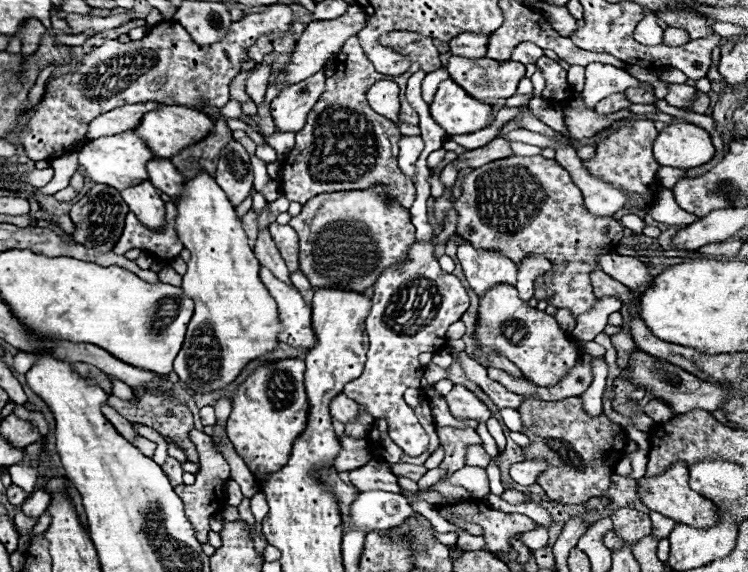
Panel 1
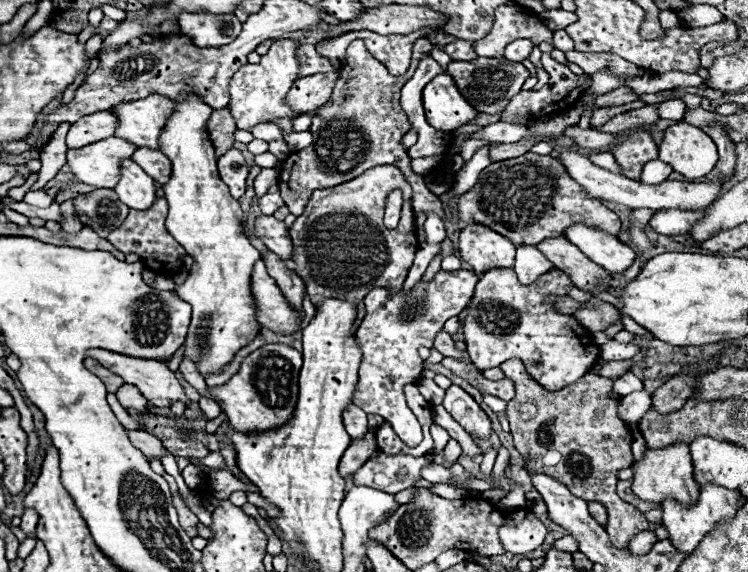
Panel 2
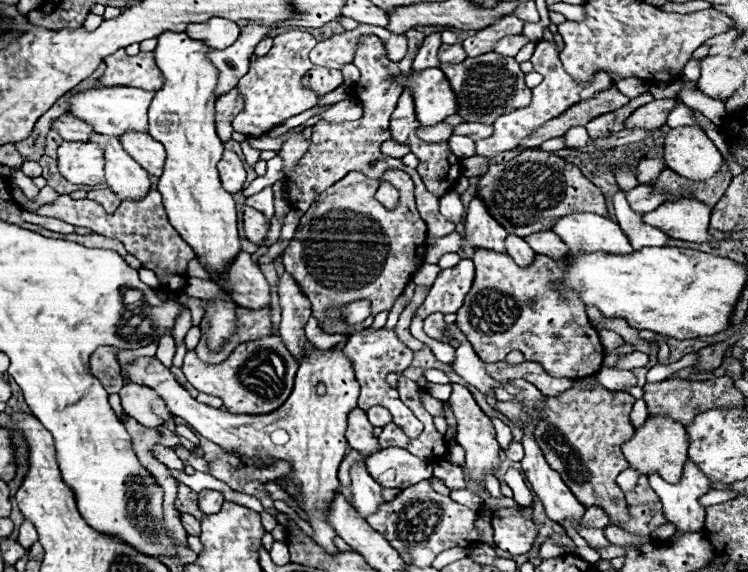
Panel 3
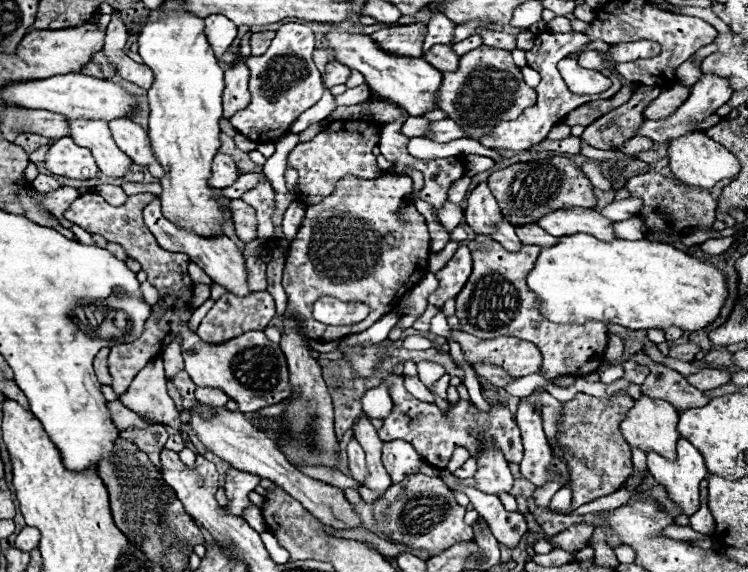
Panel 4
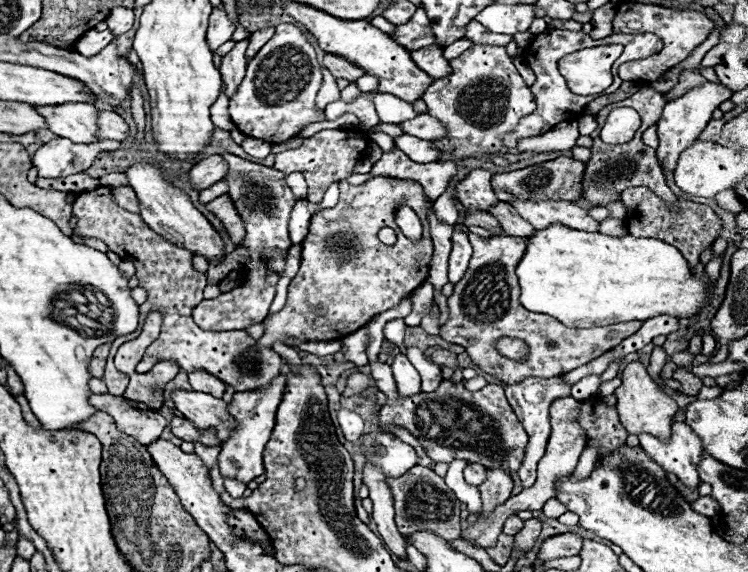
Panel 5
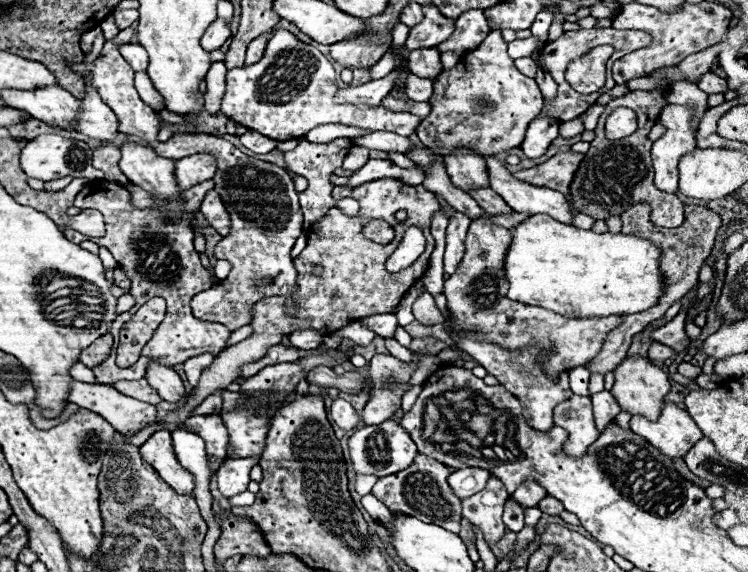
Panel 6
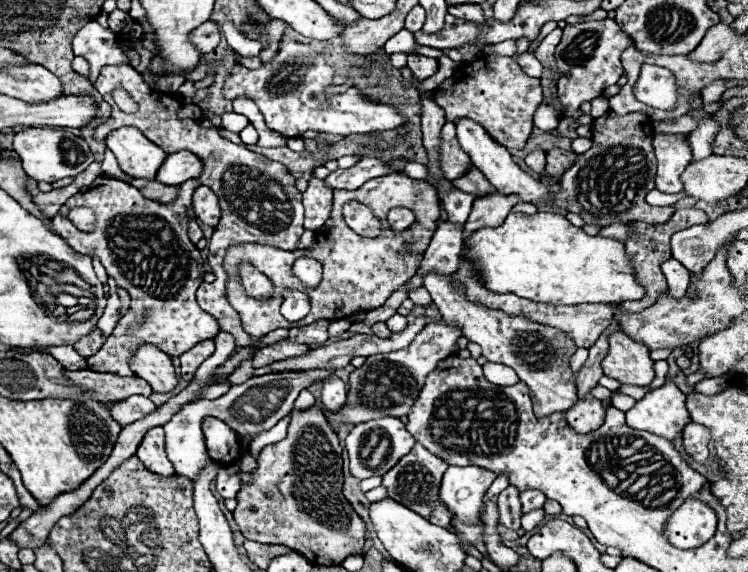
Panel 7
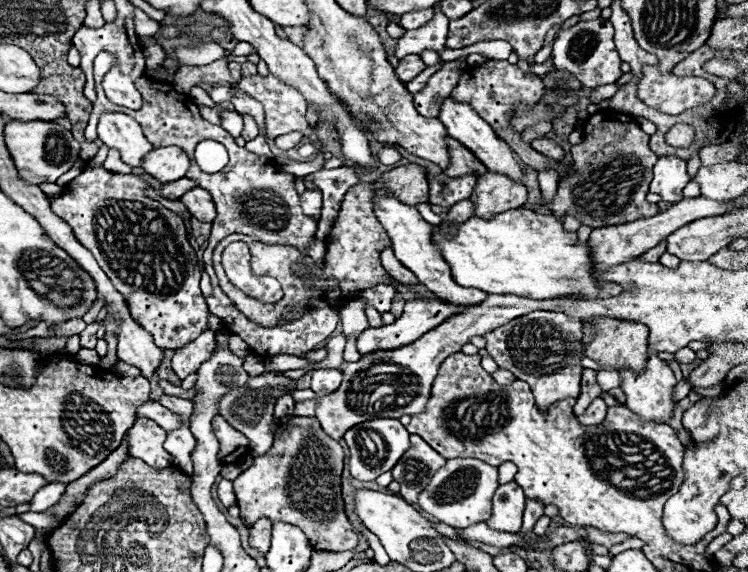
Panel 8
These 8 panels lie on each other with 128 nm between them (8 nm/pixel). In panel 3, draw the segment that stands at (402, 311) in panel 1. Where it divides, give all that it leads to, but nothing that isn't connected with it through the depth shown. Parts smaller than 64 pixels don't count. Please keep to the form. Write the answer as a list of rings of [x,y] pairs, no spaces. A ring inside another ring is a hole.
[[[460,260],[458,266],[450,270],[442,270],[434,280],[424,304],[416,310],[414,316],[426,318],[434,312],[454,314],[464,304],[466,292],[472,288],[474,282],[474,264],[472,260]],[[366,328],[366,330],[356,332],[356,334],[352,334],[348,338],[348,344],[344,346],[344,354],[352,360],[356,378],[358,378],[358,382],[362,386],[360,398],[358,398],[358,408],[368,410],[372,406],[384,406],[392,414],[392,422],[398,424],[398,428],[402,428],[402,432],[406,432],[406,436],[418,438],[420,432],[422,432],[422,422],[410,412],[408,406],[404,406],[404,402],[398,396],[398,390],[392,388],[386,382],[388,374],[402,374],[406,368],[412,366],[414,352],[396,336],[394,330]]]

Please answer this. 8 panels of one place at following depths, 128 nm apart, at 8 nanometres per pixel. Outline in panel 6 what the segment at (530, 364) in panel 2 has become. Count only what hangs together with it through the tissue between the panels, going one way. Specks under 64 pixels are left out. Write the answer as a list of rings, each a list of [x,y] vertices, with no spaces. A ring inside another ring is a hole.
[[[478,218],[470,224],[466,236],[466,254],[458,266],[458,270],[446,280],[444,296],[448,298],[450,320],[444,324],[448,334],[458,332],[462,328],[462,336],[482,334],[482,340],[490,340],[492,344],[502,344],[508,350],[522,350],[526,346],[538,346],[542,354],[538,356],[538,364],[542,372],[550,378],[558,378],[558,372],[570,370],[574,366],[582,366],[592,360],[600,348],[602,340],[618,328],[618,316],[608,318],[566,318],[558,316],[550,310],[538,306],[526,306],[506,298],[508,284],[504,274],[504,260],[510,248],[510,230],[492,226],[488,218]]]

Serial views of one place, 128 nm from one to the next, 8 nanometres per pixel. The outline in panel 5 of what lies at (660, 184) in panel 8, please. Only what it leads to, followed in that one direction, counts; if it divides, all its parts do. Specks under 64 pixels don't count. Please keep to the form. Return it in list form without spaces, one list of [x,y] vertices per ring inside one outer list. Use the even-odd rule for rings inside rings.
[[[706,82],[704,86],[698,86],[690,92],[686,92],[684,96],[680,96],[678,100],[672,100],[666,104],[660,120],[656,122],[656,130],[658,130],[658,140],[660,146],[656,148],[656,156],[662,168],[666,170],[674,170],[676,168],[676,160],[680,156],[680,152],[684,148],[688,148],[698,136],[700,132],[706,128],[708,120],[712,118],[712,112],[726,100],[732,98],[732,90],[728,90],[726,86],[718,84],[718,82]]]

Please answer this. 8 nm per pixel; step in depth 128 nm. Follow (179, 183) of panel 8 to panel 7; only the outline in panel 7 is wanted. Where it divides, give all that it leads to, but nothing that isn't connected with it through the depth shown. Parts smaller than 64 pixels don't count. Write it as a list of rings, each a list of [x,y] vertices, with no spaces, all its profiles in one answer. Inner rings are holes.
[[[150,182],[148,186],[140,188],[142,196],[148,198],[148,200],[156,200],[156,202],[172,202],[176,196],[178,196],[178,188],[166,188],[164,184],[158,184],[158,182]]]

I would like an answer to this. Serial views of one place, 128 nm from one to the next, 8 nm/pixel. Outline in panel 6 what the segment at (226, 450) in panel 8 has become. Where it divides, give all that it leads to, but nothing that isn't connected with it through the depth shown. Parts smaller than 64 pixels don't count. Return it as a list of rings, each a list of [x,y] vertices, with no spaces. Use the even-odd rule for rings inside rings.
[[[206,414],[206,416],[192,416],[180,424],[182,430],[198,434],[206,442],[206,452],[210,456],[226,458],[226,446],[228,446],[228,432],[222,424],[222,418],[218,414]]]

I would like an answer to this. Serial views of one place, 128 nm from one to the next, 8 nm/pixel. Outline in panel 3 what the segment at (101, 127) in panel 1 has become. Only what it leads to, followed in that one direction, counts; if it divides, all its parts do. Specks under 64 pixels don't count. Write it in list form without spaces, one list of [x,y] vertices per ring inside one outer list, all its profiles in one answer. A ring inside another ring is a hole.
[[[70,114],[56,118],[52,122],[52,128],[56,128],[66,142],[88,142],[90,136],[96,132],[94,126],[84,124],[84,120],[78,120],[76,116]]]

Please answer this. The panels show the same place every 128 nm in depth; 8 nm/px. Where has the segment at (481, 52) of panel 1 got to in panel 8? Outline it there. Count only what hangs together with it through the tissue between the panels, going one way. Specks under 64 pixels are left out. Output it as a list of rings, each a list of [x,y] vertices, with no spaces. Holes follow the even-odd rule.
[[[406,56],[404,60],[400,60],[400,64],[394,72],[402,82],[406,82],[406,80],[414,80],[414,76],[418,76],[418,72],[422,72],[424,68],[426,68],[426,64],[422,62],[420,56]]]

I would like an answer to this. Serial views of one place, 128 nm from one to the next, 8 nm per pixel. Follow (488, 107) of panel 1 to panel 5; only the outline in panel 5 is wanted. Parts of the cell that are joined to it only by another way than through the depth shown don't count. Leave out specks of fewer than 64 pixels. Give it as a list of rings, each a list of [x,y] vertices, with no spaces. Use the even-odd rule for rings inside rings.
[[[284,2],[284,12],[288,12],[296,22],[304,24],[314,34],[314,38],[318,40],[320,48],[326,54],[336,54],[346,60],[352,60],[352,64],[358,64],[366,74],[376,76],[378,92],[392,94],[408,104],[414,104],[434,82],[432,76],[428,76],[426,72],[420,72],[420,68],[414,64],[406,48],[398,46],[388,34],[380,32],[366,20],[338,20],[322,10],[316,10],[298,2]]]

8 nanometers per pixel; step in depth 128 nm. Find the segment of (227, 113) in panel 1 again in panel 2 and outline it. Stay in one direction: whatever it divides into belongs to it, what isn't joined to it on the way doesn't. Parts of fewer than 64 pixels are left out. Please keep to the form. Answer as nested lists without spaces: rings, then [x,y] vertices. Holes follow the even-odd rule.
[[[186,96],[184,102],[176,102],[176,110],[166,122],[166,128],[162,132],[162,152],[172,160],[172,176],[168,184],[164,184],[164,198],[168,200],[168,218],[166,226],[170,234],[186,248],[186,252],[194,258],[194,264],[190,268],[190,274],[184,284],[178,284],[174,290],[176,294],[192,304],[192,322],[186,334],[184,342],[184,358],[190,358],[196,362],[196,370],[202,378],[208,374],[220,374],[226,364],[232,362],[234,354],[242,350],[254,336],[260,332],[260,324],[256,322],[256,310],[254,300],[250,300],[250,268],[254,268],[256,260],[260,258],[260,252],[250,244],[250,240],[244,234],[242,224],[242,210],[238,200],[234,200],[226,188],[226,184],[218,176],[216,168],[216,156],[212,142],[206,134],[206,120],[210,118],[212,108],[206,106],[196,96]],[[310,131],[293,132],[290,134],[283,132],[283,139],[291,149],[294,149],[293,146],[297,146],[295,147],[295,150],[298,151],[306,146],[309,146],[312,140],[314,140],[314,137]]]

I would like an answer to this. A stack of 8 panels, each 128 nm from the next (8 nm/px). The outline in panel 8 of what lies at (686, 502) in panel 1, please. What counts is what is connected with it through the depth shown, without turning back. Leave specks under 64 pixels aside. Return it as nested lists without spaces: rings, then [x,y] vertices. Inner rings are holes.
[[[600,318],[596,336],[586,344],[586,356],[602,364],[604,368],[630,368],[638,372],[646,364],[648,354],[648,328],[636,322],[624,322],[616,318]]]

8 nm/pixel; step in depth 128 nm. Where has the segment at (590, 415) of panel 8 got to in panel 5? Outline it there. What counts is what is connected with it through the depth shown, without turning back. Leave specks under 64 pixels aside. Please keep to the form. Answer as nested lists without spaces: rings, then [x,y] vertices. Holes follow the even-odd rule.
[[[558,398],[554,400],[554,404],[550,406],[550,422],[552,422],[552,442],[548,442],[546,454],[542,456],[542,460],[538,462],[538,480],[534,486],[522,490],[518,496],[510,496],[510,500],[506,500],[504,504],[500,504],[494,514],[486,520],[486,548],[492,548],[496,544],[496,538],[500,534],[500,526],[504,524],[504,520],[512,514],[516,514],[518,510],[542,510],[542,506],[550,500],[556,498],[556,482],[562,480],[562,476],[570,476],[578,464],[578,458],[584,450],[586,444],[586,434],[582,432],[580,424],[578,424],[578,400],[574,398]]]

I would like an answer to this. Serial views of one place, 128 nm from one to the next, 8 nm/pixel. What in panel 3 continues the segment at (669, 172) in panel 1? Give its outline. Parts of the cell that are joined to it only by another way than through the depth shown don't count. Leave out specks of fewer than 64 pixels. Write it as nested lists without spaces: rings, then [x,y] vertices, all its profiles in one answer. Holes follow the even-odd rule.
[[[642,158],[640,164],[638,164],[638,172],[636,172],[636,178],[638,182],[650,182],[654,180],[654,176],[658,176],[658,172],[662,172],[666,166],[662,160],[658,158]]]

